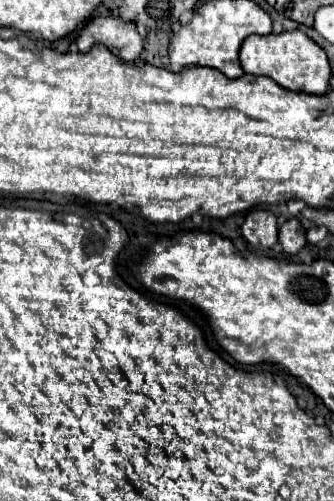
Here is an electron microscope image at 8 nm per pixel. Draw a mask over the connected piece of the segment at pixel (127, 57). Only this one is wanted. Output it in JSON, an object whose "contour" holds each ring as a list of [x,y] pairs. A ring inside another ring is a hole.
{"contour":[[[113,16],[93,18],[81,30],[75,44],[83,54],[87,54],[95,44],[103,44],[125,62],[141,62],[141,52],[145,50],[145,42],[139,36],[137,26]]]}

